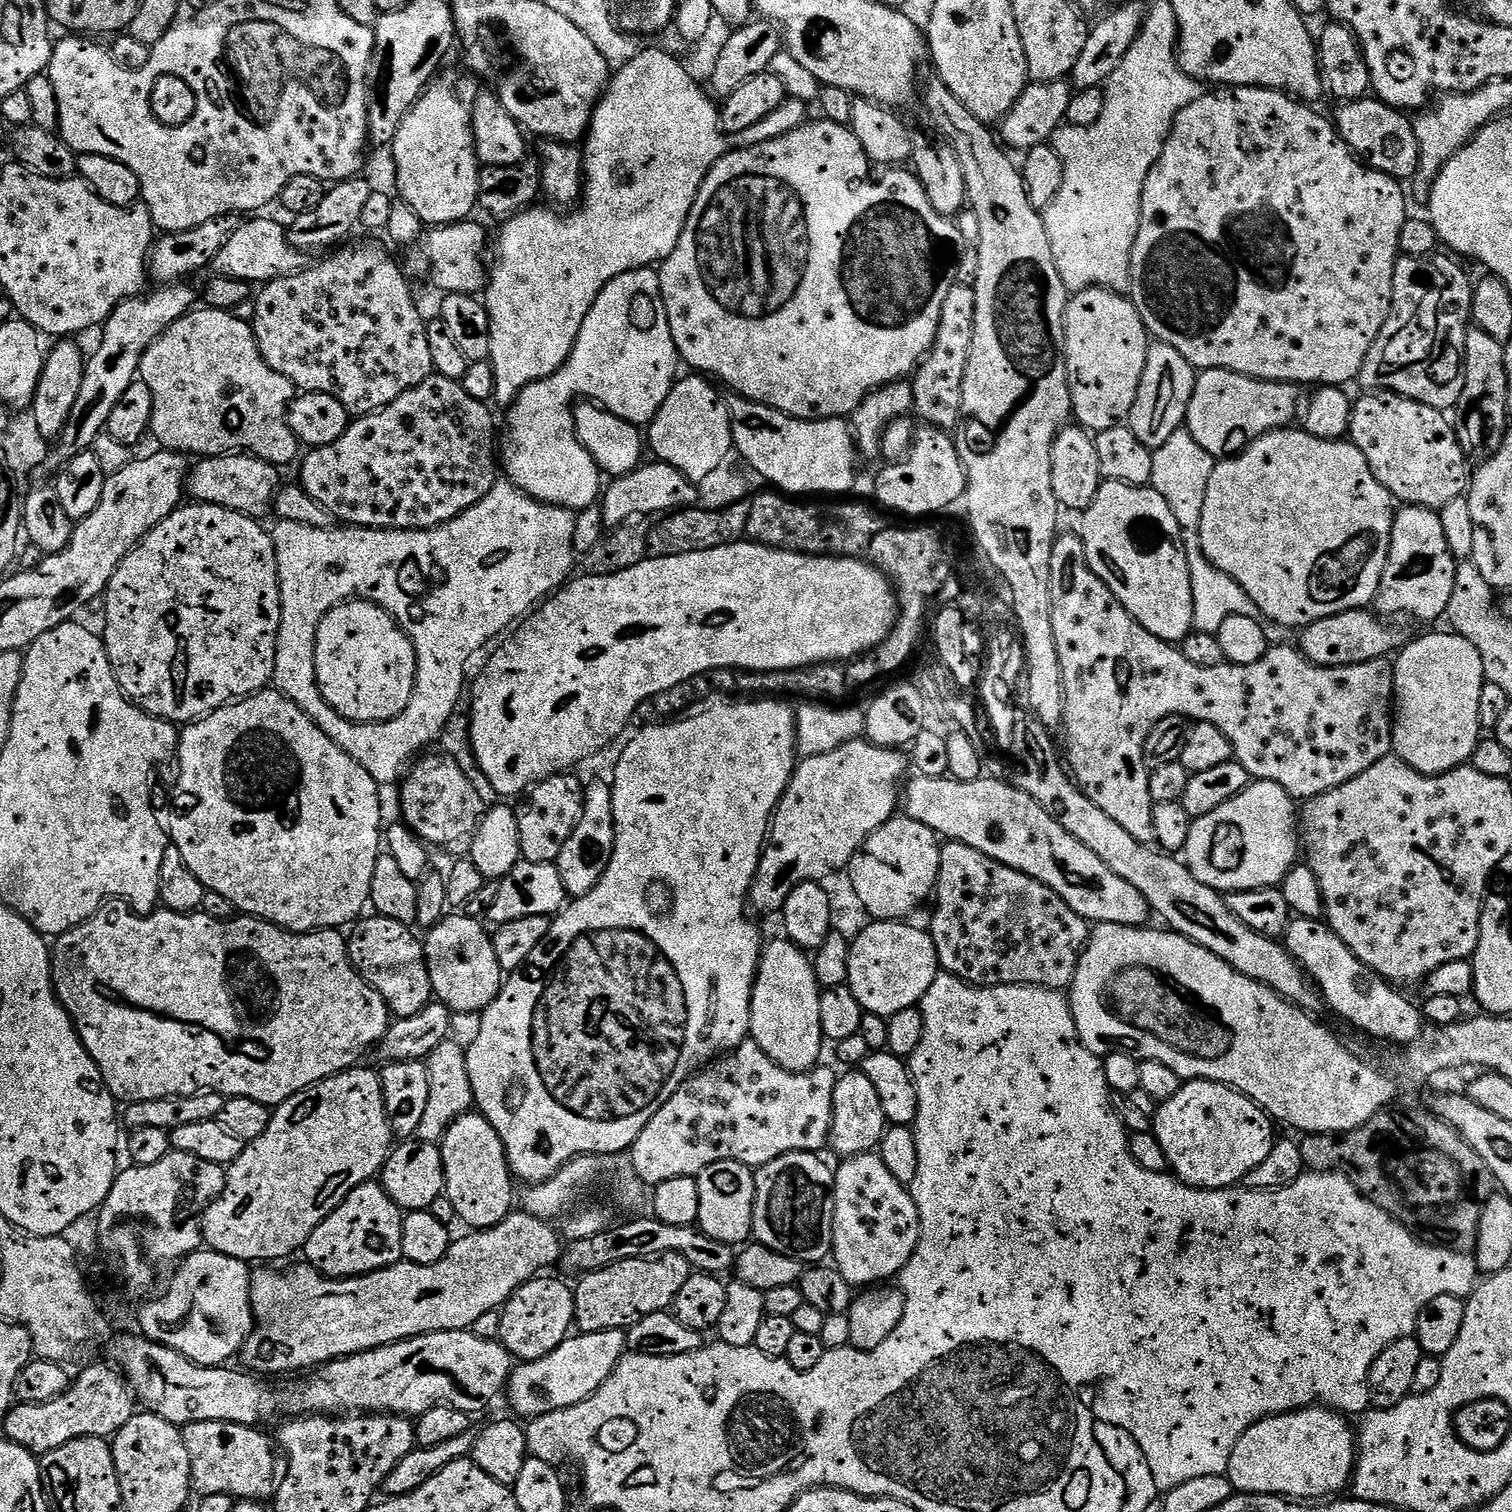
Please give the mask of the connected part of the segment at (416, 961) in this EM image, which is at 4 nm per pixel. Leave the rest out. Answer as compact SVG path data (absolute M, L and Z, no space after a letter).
M365 915L351 929L352 936L350 932L347 937L350 962L360 973L360 977L371 988L378 990L378 994L382 994L389 1013L393 1017L418 1014L418 1010L422 1010L434 1000L428 964L424 961L424 946L421 937L416 937L409 925L394 922L394 918L368 915Z

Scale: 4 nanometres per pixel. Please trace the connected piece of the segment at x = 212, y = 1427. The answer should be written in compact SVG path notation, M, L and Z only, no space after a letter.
M194 1422L193 1424L185 1424L182 1428L184 1434L184 1441L186 1442L186 1450L190 1450L190 1474L192 1475L192 1490L193 1493L200 1496L209 1496L210 1494L226 1494L227 1496L235 1498L237 1501L241 1500L255 1500L257 1502L264 1502L273 1495L274 1479L272 1480L272 1448L274 1452L274 1444L268 1436L259 1427L251 1424L235 1424L234 1422Z

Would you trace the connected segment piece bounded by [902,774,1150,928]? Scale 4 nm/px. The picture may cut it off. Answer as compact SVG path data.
M916 774L913 777L902 792L903 811L945 841L957 840L974 846L1007 868L1042 882L1054 890L1070 910L1093 925L1121 924L1134 928L1149 923L1146 898L1142 898L1130 882L1118 878L1094 850L1082 846L1074 834L1062 830L1030 794L995 778L962 782L942 776Z

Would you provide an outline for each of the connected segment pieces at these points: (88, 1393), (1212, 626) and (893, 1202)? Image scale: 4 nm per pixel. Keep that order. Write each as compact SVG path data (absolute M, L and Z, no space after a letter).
M111 1363L108 1364L90 1365L77 1380L75 1377L74 1382L69 1383L63 1394L50 1402L17 1403L2 1421L3 1435L33 1454L58 1450L58 1446L66 1446L66 1442L83 1436L115 1437L134 1415L134 1396L128 1381Z
M1187 427L1180 428L1162 446L1152 453L1152 482L1151 487L1162 498L1166 498L1166 506L1178 518L1180 533L1184 535L1184 549L1190 566L1190 590L1194 590L1194 622L1193 629L1197 632L1217 632L1226 622L1226 618L1234 618L1234 614L1246 614L1246 618L1261 619L1258 606L1230 578L1230 574L1222 574L1218 566L1214 566L1206 558L1200 541L1200 527L1202 526L1202 502L1206 502L1206 486L1210 486L1210 474L1214 474L1217 457L1210 455L1189 434Z
M875 1151L863 1152L857 1156L850 1156L839 1161L840 1165L835 1165L834 1179L832 1182L832 1201L834 1202L834 1214L832 1215L832 1255L831 1263L840 1271L842 1278L846 1278L846 1282L853 1286L875 1286L881 1282L891 1281L893 1278L899 1277L900 1271L906 1266L906 1262L910 1262L910 1258L914 1254L914 1250L920 1241L920 1215L918 1214L918 1206L914 1206L914 1198L911 1191L902 1182L898 1182L898 1178L894 1178L894 1174L890 1174L890 1169L886 1166L886 1162L882 1162L882 1158Z

